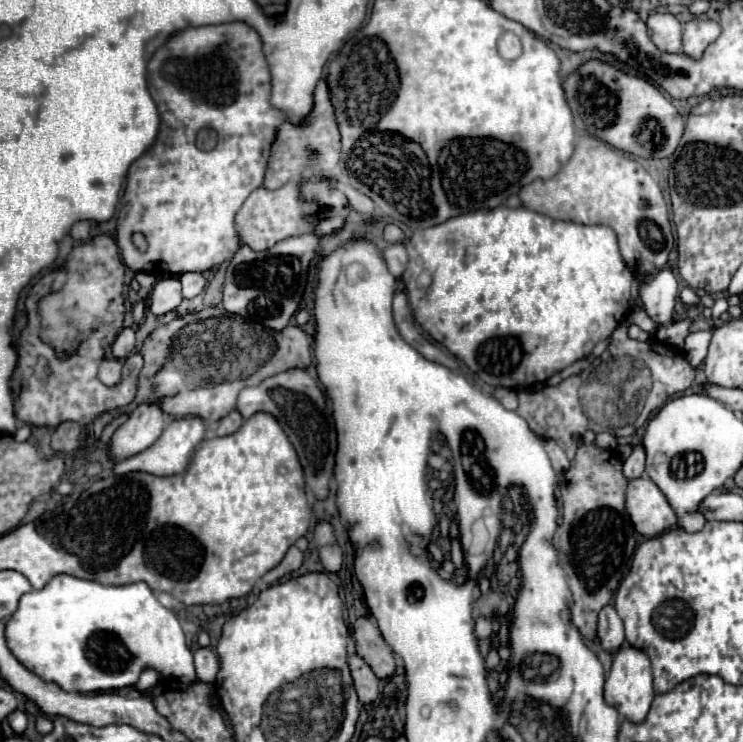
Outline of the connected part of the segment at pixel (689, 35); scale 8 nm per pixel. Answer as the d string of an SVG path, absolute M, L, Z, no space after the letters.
M694 17L690 23L684 25L684 35L682 35L682 53L700 59L704 49L716 41L720 35L720 25L716 21L704 19L704 17Z

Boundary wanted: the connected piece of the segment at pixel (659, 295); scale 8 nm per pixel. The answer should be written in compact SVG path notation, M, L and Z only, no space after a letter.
M660 269L650 279L642 279L638 283L638 295L646 313L656 323L666 325L672 321L678 297L678 281L670 269Z

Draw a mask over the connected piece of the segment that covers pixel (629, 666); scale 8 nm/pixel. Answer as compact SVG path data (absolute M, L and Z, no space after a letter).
M620 647L614 657L612 657L612 667L604 685L604 699L612 707L618 709L626 719L634 723L642 723L650 711L650 703L654 699L652 691L652 669L650 669L650 659L642 649L636 647Z

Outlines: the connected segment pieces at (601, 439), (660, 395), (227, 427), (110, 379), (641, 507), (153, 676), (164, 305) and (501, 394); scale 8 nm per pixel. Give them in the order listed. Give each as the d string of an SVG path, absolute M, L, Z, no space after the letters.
M600 433L600 435L596 435L594 445L600 447L600 449L616 449L616 447L618 447L616 439L614 439L610 433Z
M618 325L616 329L618 329L618 331L612 333L610 347L624 347L624 349L622 349L624 355L632 355L632 357L636 357L636 359L642 359L642 361L650 367L652 379L654 379L654 387L652 387L652 391L650 391L650 397L648 397L648 401L646 401L642 413L640 413L638 419L636 419L636 429L638 429L638 425L642 427L642 425L648 421L648 417L652 415L652 411L660 409L660 407L664 405L664 401L668 401L668 397L672 397L672 395L676 395L676 393L682 393L682 391L686 391L686 389L692 385L692 381L694 381L694 377L696 377L696 369L684 359L684 355L682 355L680 351L670 349L670 347L662 345L662 343L656 341L656 339L648 339L646 343L634 341L634 339L630 339L630 337L626 335L626 329L628 329L626 325Z
M234 409L226 419L222 419L220 423L218 423L218 429L216 429L216 435L230 435L230 433L234 433L234 431L238 431L240 429L240 425L244 423L244 417Z
M104 359L100 363L100 369L98 369L98 379L108 385L108 387L114 387L120 383L122 379L122 361L118 359Z
M638 477L628 483L626 511L634 529L644 537L660 535L678 525L678 517L664 493L650 477Z
M146 669L146 671L140 675L140 679L138 679L138 683L136 683L136 689L142 693L142 691L146 691L146 689L154 687L154 685L158 683L158 679L160 679L160 675L158 675L156 671Z
M176 277L156 281L150 293L150 311L154 315L164 315L168 311L174 311L180 303L182 303L182 291L180 291L180 281Z
M498 387L494 391L494 397L506 407L506 409L516 409L518 407L518 397L516 397L516 391L514 389L506 389L506 387Z

